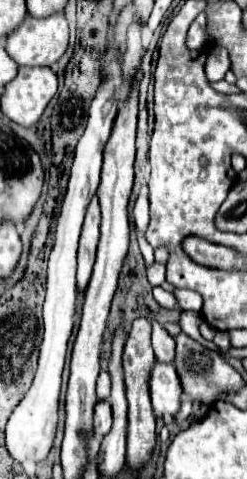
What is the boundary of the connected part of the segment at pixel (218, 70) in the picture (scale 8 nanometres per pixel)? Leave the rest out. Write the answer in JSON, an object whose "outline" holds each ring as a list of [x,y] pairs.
{"outline":[[[217,47],[205,63],[205,73],[209,81],[221,81],[225,77],[225,73],[230,70],[230,59],[225,47]]]}

